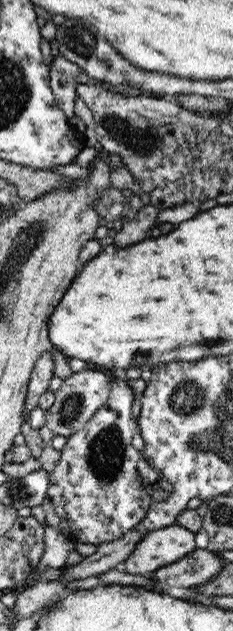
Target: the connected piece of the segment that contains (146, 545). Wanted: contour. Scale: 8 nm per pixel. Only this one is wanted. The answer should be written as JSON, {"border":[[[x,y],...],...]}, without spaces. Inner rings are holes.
{"border":[[[178,524],[146,532],[120,569],[130,575],[148,575],[176,563],[197,548],[194,536],[195,532]]]}

